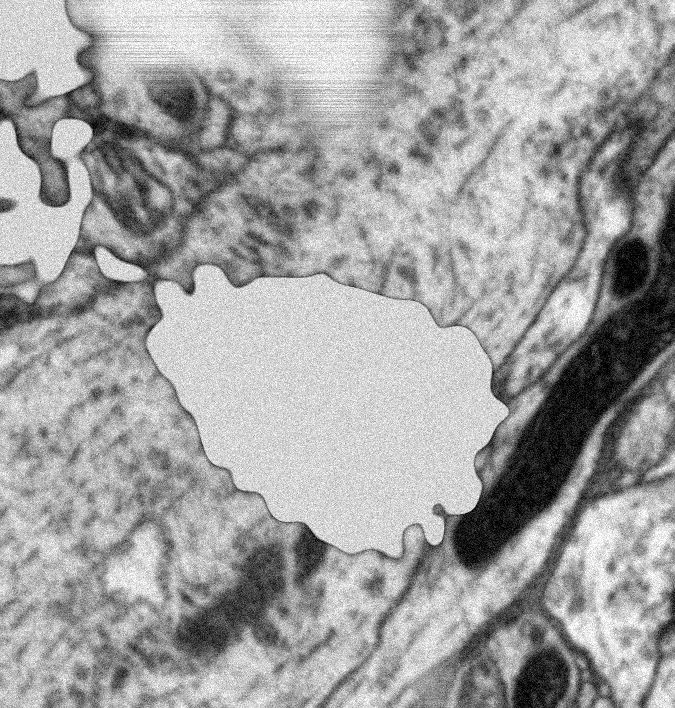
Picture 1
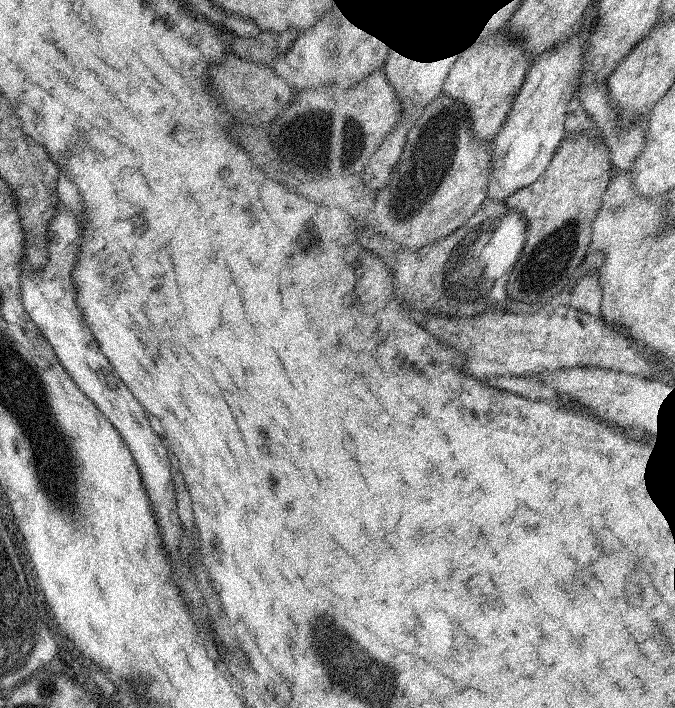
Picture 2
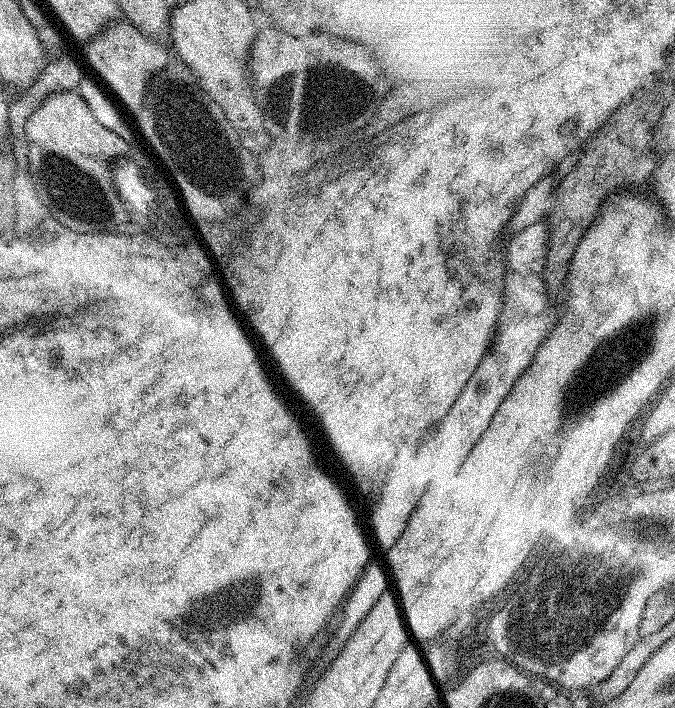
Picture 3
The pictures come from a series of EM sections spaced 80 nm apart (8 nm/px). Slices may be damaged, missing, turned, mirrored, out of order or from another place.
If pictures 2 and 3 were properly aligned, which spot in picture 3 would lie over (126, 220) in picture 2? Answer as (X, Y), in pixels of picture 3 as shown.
(484, 201)

